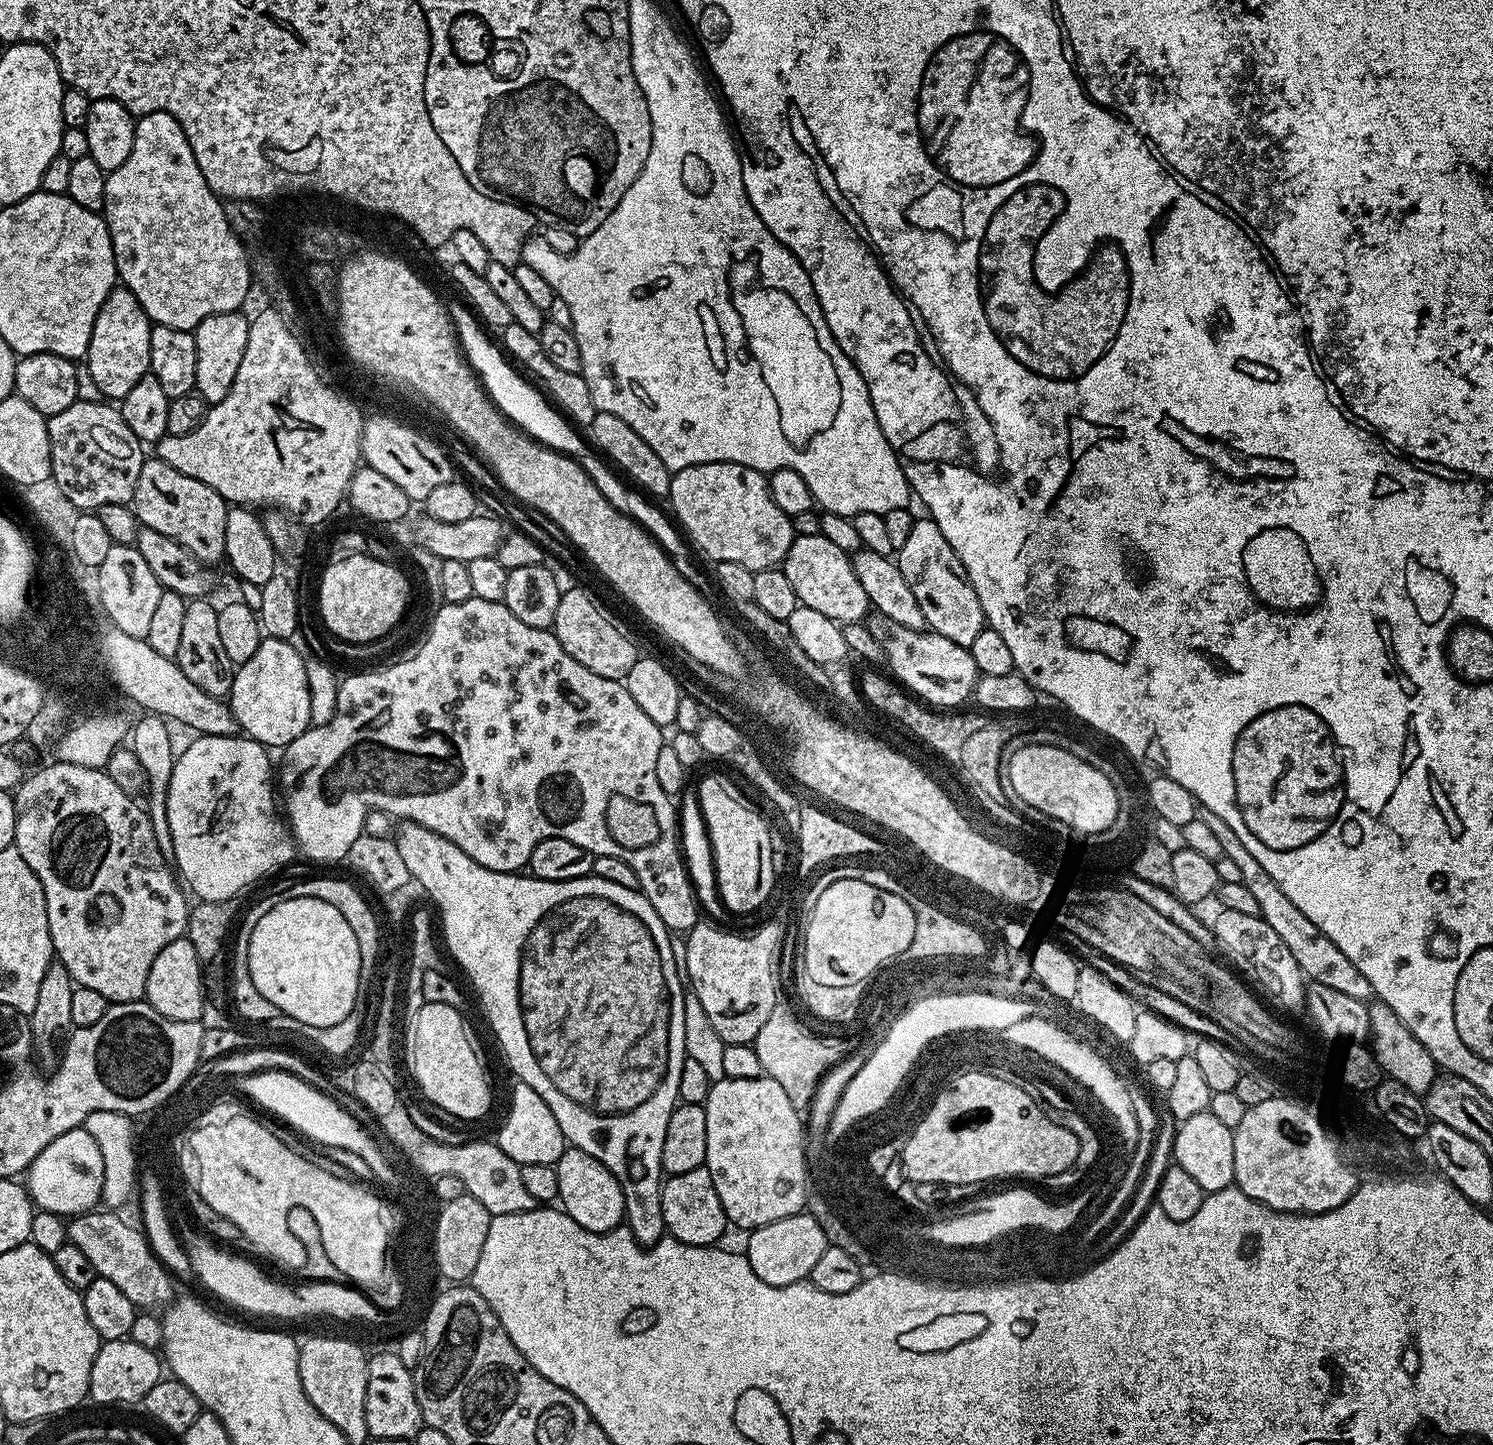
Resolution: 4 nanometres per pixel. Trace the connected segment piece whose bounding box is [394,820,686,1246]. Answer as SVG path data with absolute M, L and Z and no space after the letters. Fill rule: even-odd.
M404 820L401 825L394 832L398 851L406 862L411 879L416 884L420 883L428 891L429 898L440 907L440 920L444 923L444 940L448 943L448 952L464 967L465 974L480 991L480 1004L492 1023L492 1032L496 1035L513 1074L517 1076L515 1079L530 1086L530 1090L534 1090L534 1094L538 1094L542 1102L550 1106L550 1114L558 1118L558 1126L571 1147L598 1158L598 1162L602 1162L602 1166L606 1166L606 1170L618 1178L624 1195L624 1220L627 1228L632 1231L632 1239L645 1246L657 1244L666 1235L660 1193L664 1172L662 1142L666 1142L666 1125L670 1123L670 1114L680 1100L678 1078L682 1078L682 1062L686 1055L686 984L682 979L678 953L671 949L672 936L668 927L662 918L658 918L654 906L650 906L643 891L626 890L626 886L617 886L615 882L606 882L593 875L566 882L550 882L538 880L531 874L495 872L474 862L470 854L454 846L454 842L442 838L442 834L416 824L413 820Z

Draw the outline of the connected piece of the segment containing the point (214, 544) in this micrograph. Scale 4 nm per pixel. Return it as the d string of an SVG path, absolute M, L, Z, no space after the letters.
M148 458L142 466L142 474L138 474L138 486L132 495L131 507L143 527L158 530L158 534L166 534L166 538L174 538L174 542L190 550L190 554L194 554L194 558L198 558L201 564L213 566L212 564L225 559L226 518L230 505L217 492L210 490L206 482L198 482L198 478L190 478L187 474L181 474L179 470L174 470L174 466L166 466L166 462Z

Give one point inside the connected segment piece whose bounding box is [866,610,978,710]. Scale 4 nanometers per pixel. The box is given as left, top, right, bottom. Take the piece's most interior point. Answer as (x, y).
(941, 672)

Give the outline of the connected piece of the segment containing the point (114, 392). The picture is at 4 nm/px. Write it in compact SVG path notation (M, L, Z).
M117 286L112 289L106 302L102 302L102 310L98 310L98 318L94 318L94 330L90 334L86 357L88 376L96 383L101 397L112 402L123 402L137 382L149 375L150 334L153 327L146 310L142 310L138 298L134 298L129 288Z

